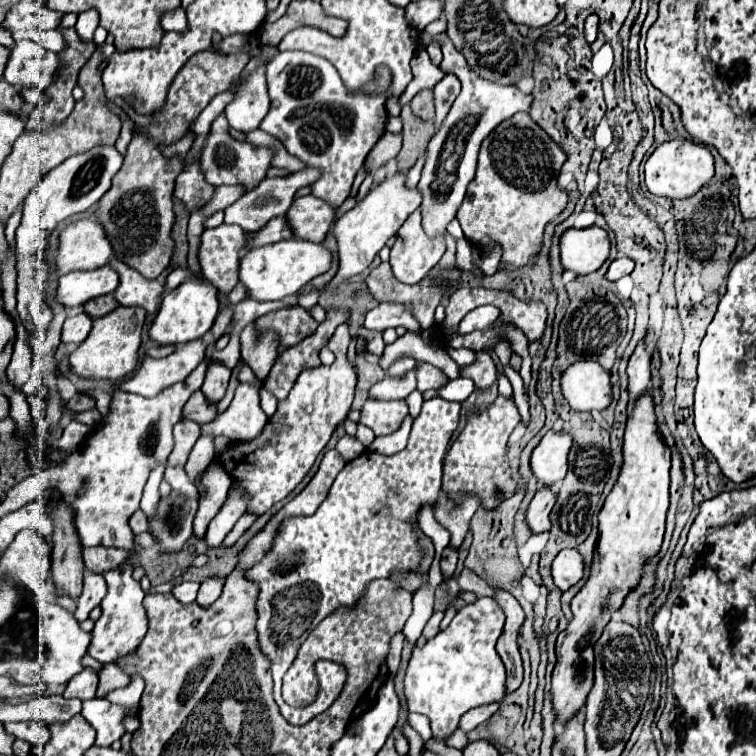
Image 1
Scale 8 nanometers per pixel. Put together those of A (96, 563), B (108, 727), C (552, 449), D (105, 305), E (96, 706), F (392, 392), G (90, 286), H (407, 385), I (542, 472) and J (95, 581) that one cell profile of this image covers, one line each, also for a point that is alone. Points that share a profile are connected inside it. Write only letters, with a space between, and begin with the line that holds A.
A
B E
C I
D
F H
G
J

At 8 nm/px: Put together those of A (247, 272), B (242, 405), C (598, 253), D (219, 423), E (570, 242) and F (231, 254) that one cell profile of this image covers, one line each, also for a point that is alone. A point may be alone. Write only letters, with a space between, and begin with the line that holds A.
A
B D
C E
F

